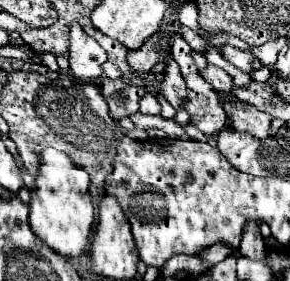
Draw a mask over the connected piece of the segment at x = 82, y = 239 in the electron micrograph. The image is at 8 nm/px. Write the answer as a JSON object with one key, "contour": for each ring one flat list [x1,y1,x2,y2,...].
{"contour":[[45,149,41,153,41,169,33,183,29,205,29,225,33,233,61,255,79,257,85,253,95,221,95,209,89,195,89,175,77,167,63,151]]}

